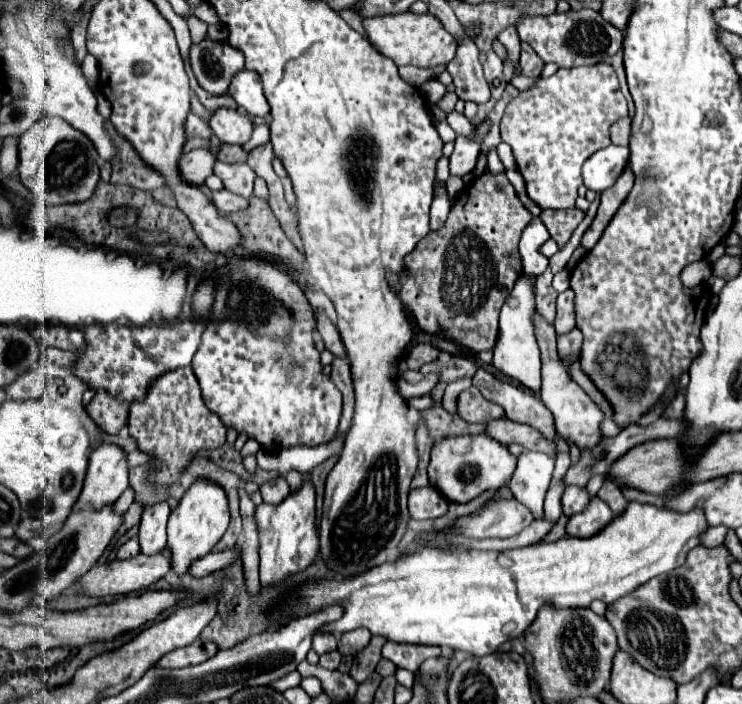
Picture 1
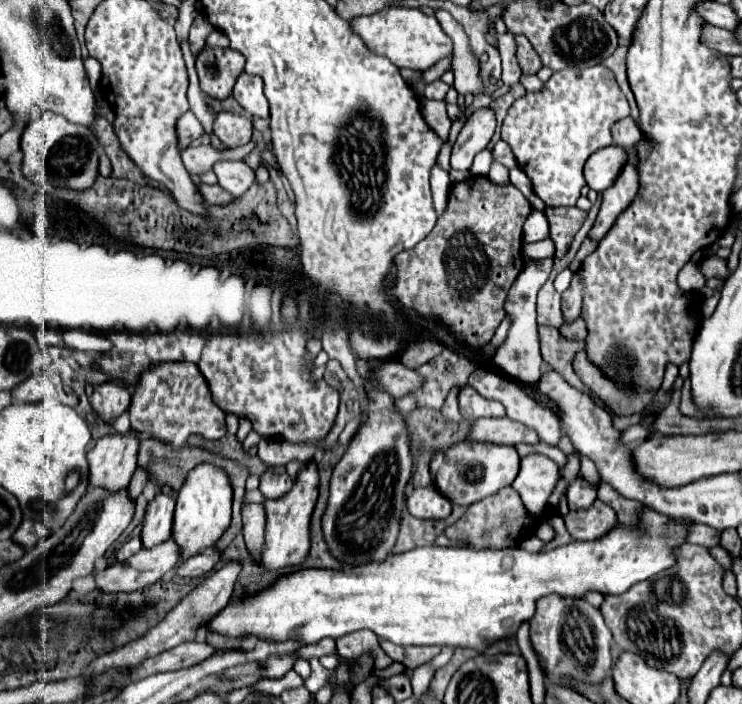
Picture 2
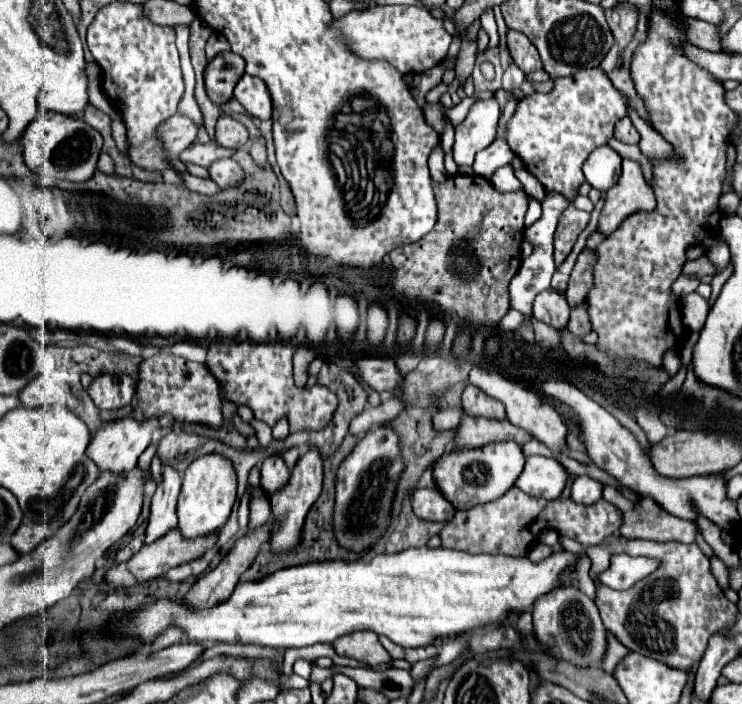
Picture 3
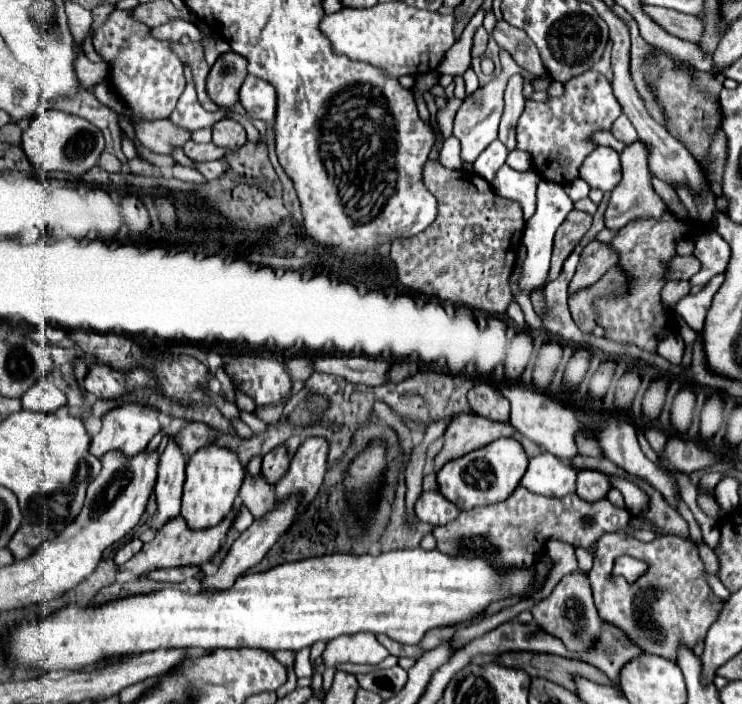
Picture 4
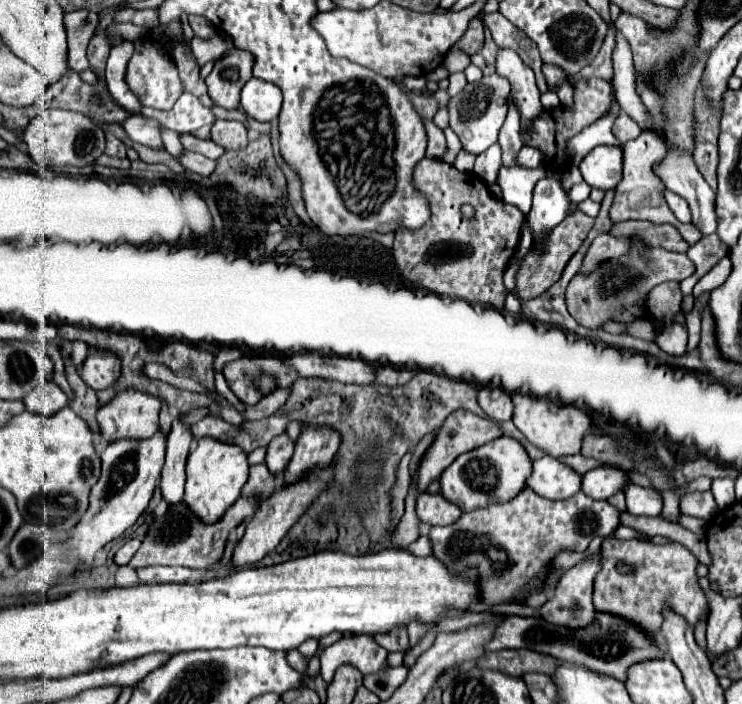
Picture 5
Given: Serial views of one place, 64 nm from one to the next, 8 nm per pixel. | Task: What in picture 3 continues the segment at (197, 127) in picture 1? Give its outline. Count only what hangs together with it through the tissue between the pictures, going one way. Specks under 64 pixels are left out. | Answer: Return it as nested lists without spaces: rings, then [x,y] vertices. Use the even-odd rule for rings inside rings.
[[[180,114],[164,120],[164,124],[158,128],[160,144],[164,144],[164,152],[168,152],[168,156],[178,156],[188,144],[192,144],[196,132],[196,124]]]

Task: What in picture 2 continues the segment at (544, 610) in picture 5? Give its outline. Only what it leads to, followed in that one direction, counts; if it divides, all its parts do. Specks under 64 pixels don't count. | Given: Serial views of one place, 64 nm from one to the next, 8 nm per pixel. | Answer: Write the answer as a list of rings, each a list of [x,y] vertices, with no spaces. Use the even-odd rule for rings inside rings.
[[[544,596],[544,598],[540,598],[536,602],[536,614],[530,620],[530,638],[532,638],[534,650],[540,656],[542,668],[548,670],[548,678],[554,684],[562,684],[560,678],[558,678],[562,674],[570,674],[572,678],[598,684],[608,674],[608,670],[612,668],[612,644],[614,644],[612,632],[604,624],[600,610],[594,608],[586,600],[574,600],[574,598],[566,598],[566,596]]]

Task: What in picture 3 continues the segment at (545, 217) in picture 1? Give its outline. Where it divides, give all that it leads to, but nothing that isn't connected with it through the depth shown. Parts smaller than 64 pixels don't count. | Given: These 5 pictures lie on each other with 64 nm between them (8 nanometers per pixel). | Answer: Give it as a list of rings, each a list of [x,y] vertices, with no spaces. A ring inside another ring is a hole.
[[[570,206],[558,222],[556,228],[556,236],[554,236],[554,264],[560,266],[564,262],[564,258],[568,256],[568,252],[572,252],[572,244],[576,242],[576,236],[580,236],[580,232],[584,230],[584,224],[588,224],[590,214],[576,210],[574,206]]]

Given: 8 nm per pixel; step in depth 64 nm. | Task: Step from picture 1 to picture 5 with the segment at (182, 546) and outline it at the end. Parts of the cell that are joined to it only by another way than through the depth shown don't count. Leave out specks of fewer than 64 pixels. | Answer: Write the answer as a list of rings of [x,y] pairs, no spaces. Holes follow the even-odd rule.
[[[198,440],[186,462],[186,492],[184,502],[204,522],[214,524],[226,512],[226,508],[238,500],[248,480],[248,454],[234,444],[220,444],[220,440]]]

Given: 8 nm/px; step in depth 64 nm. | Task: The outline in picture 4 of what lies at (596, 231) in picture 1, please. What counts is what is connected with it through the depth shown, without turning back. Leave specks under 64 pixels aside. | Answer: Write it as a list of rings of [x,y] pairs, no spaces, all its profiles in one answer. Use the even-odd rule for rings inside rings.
[[[636,140],[624,148],[624,152],[620,154],[620,160],[622,160],[622,180],[612,190],[610,204],[604,214],[606,226],[608,228],[624,228],[632,220],[662,218],[664,214],[668,214],[666,202],[652,188],[652,174],[648,170],[648,148],[640,140]]]

